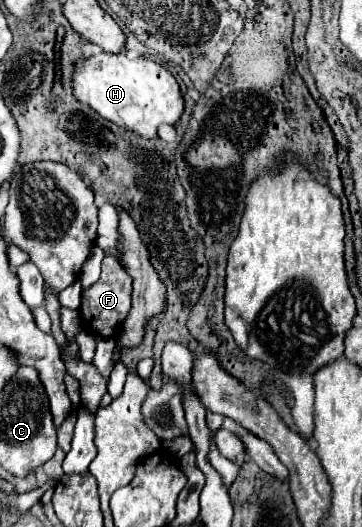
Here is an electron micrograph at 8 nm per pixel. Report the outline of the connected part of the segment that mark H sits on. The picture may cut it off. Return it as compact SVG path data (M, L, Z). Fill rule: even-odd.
M98 53L76 65L74 73L74 95L80 103L90 105L104 119L118 127L124 127L144 139L158 137L158 125L178 125L184 113L184 97L174 75L146 59L128 59L126 55Z

